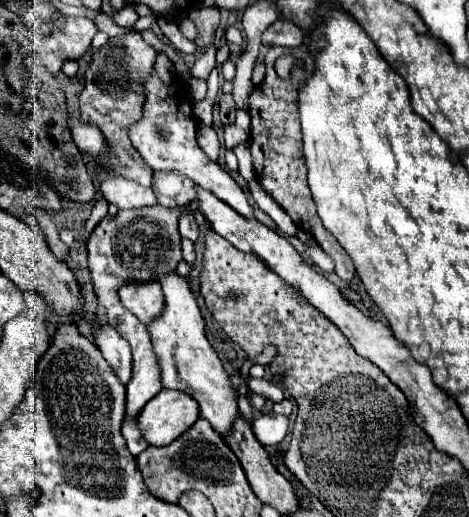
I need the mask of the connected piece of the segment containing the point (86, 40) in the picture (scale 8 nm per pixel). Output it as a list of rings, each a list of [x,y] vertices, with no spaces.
[[[68,17],[62,31],[54,31],[36,45],[36,55],[50,73],[58,73],[66,59],[80,59],[80,55],[90,47],[94,35],[94,21]]]

